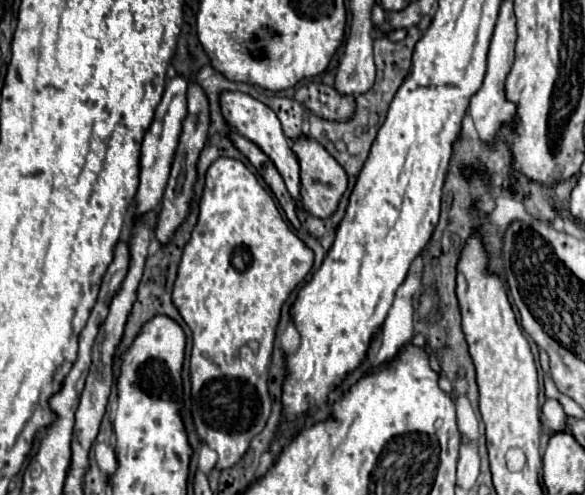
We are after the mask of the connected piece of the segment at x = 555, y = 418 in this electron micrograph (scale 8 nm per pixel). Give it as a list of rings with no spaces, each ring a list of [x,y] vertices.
[[[547,399],[547,403],[543,405],[543,415],[545,415],[545,427],[543,433],[547,437],[555,435],[555,433],[563,433],[565,429],[565,411],[561,407],[561,403],[557,399]]]

